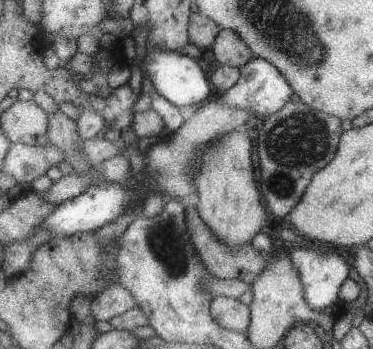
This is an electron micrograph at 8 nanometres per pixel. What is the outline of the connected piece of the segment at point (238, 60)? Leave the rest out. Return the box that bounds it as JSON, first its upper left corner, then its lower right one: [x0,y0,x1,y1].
[212,28,256,69]

